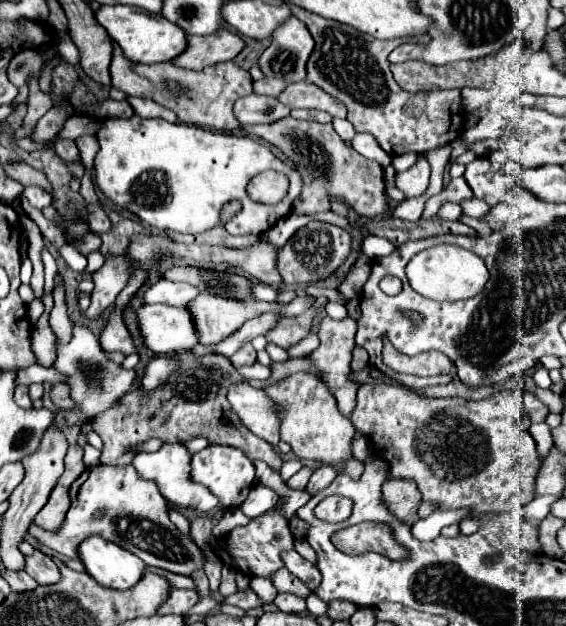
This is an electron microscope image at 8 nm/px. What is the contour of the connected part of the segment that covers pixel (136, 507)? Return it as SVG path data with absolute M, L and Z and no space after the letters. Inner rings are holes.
M100 464L100 466L94 466L94 468L88 468L70 488L70 496L72 496L72 506L66 514L66 520L62 524L62 528L58 532L46 532L42 530L40 526L32 524L30 526L30 536L34 536L42 546L48 546L50 550L66 556L66 558L74 558L78 560L78 544L82 544L82 540L90 538L90 536L104 536L116 544L120 544L122 548L128 548L132 550L136 556L140 556L148 566L154 566L154 568L162 568L162 570L168 570L172 574L184 574L184 576L192 576L196 570L202 570L204 564L206 564L206 554L196 546L196 542L188 536L188 534L182 534L168 518L168 512L166 512L166 500L164 496L158 492L158 486L150 480L142 480L138 476L138 472L134 470L134 466L106 466L106 464ZM98 510L106 510L106 516L104 520L96 520L94 514Z

